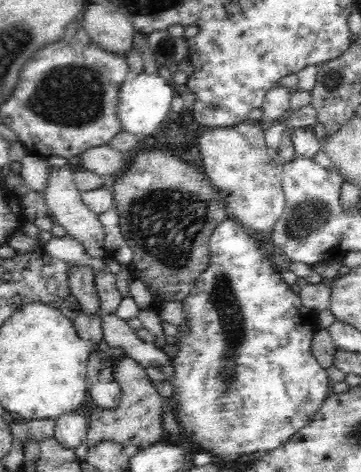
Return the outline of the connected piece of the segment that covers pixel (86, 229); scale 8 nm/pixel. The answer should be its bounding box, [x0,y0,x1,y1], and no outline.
[42,166,105,259]

